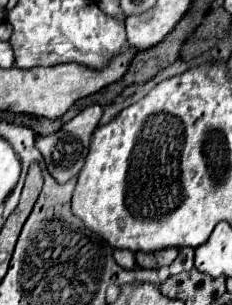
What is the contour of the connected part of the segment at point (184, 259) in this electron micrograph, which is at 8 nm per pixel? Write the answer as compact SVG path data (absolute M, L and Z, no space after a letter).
M179 250L177 260L169 266L171 274L179 274L179 272L191 270L193 268L193 256L195 256L195 250Z

